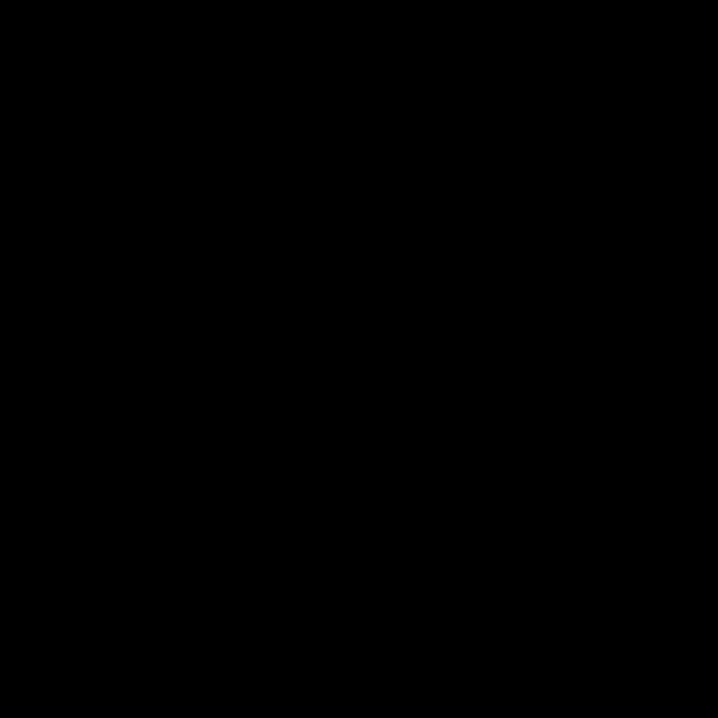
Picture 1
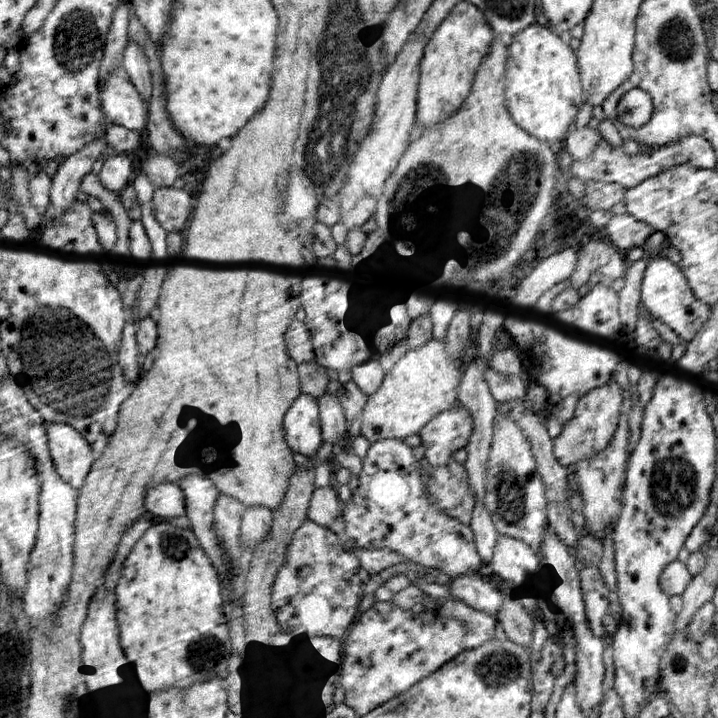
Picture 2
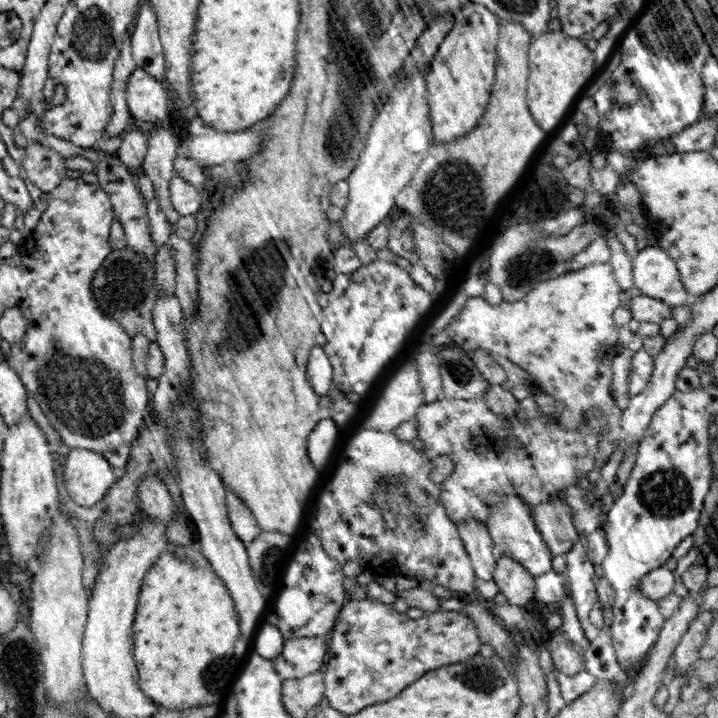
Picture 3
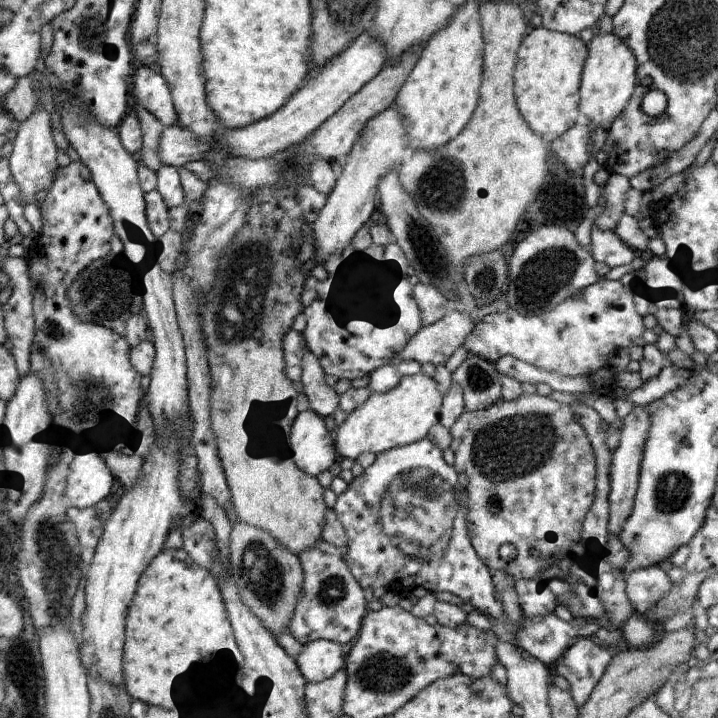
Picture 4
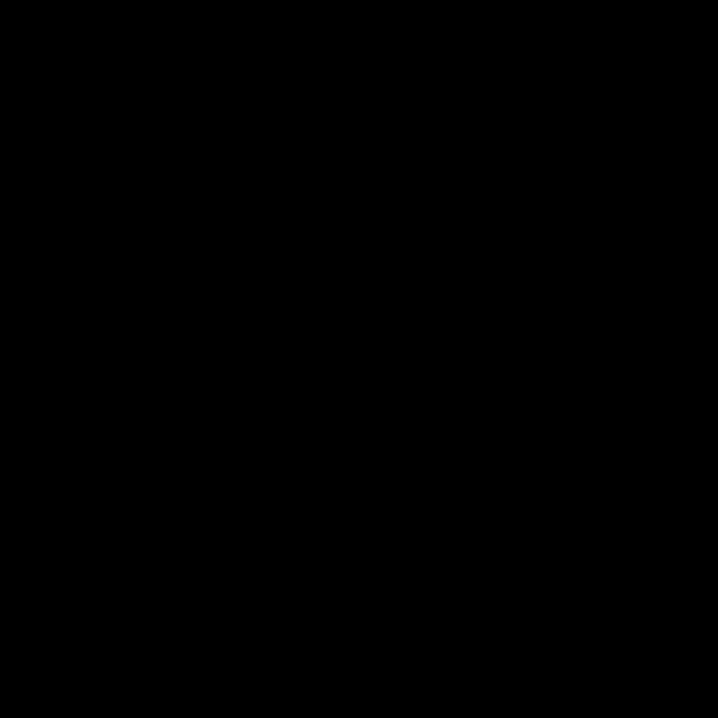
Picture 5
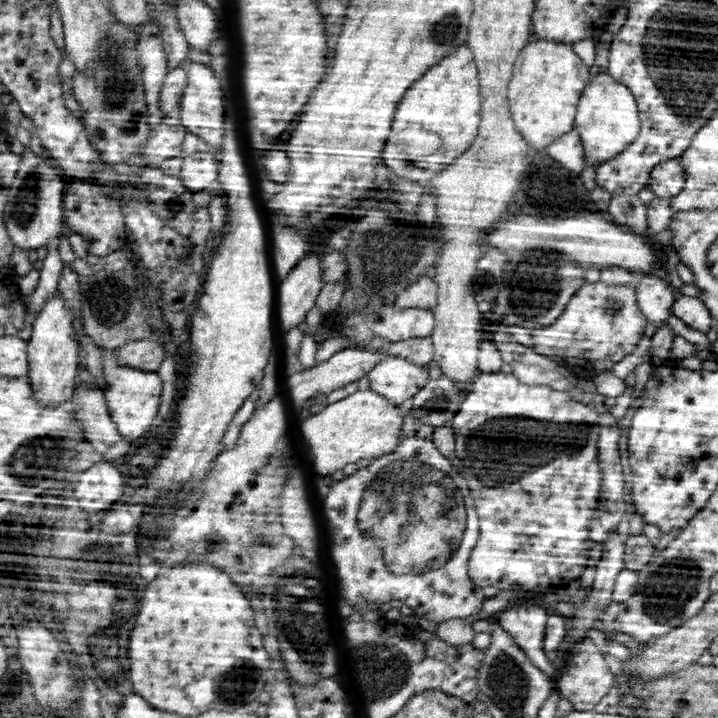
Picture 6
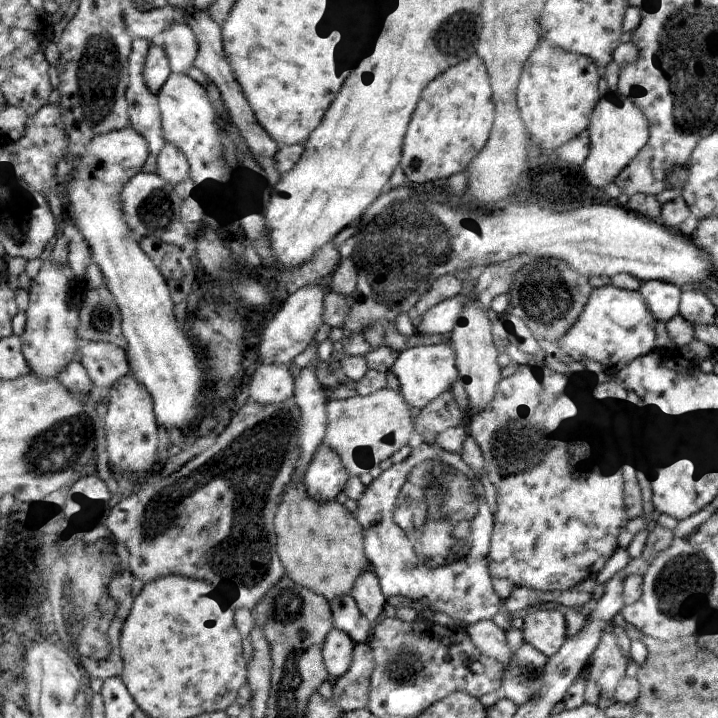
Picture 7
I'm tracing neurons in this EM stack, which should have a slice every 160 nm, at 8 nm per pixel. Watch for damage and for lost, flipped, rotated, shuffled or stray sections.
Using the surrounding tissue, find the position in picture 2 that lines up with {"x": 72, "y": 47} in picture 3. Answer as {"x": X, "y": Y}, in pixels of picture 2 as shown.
{"x": 64, "y": 54}

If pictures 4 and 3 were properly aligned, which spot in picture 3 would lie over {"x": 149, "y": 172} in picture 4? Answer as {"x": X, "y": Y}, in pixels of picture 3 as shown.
{"x": 156, "y": 176}

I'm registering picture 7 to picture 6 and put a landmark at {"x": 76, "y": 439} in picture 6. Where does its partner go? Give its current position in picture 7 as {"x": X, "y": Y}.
{"x": 69, "y": 440}

